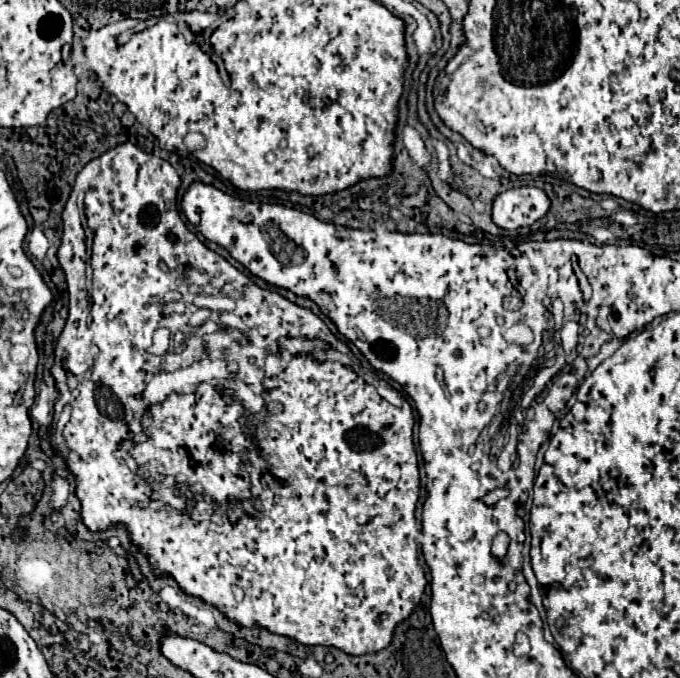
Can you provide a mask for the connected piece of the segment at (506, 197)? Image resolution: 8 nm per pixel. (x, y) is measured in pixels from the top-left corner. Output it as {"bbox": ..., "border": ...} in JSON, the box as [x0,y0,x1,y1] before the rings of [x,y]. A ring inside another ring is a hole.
{"bbox":[493,186,549,230],"border":[[[523,186],[501,192],[493,200],[493,222],[499,228],[515,230],[521,226],[531,226],[543,218],[549,210],[549,198],[543,190]]]}

